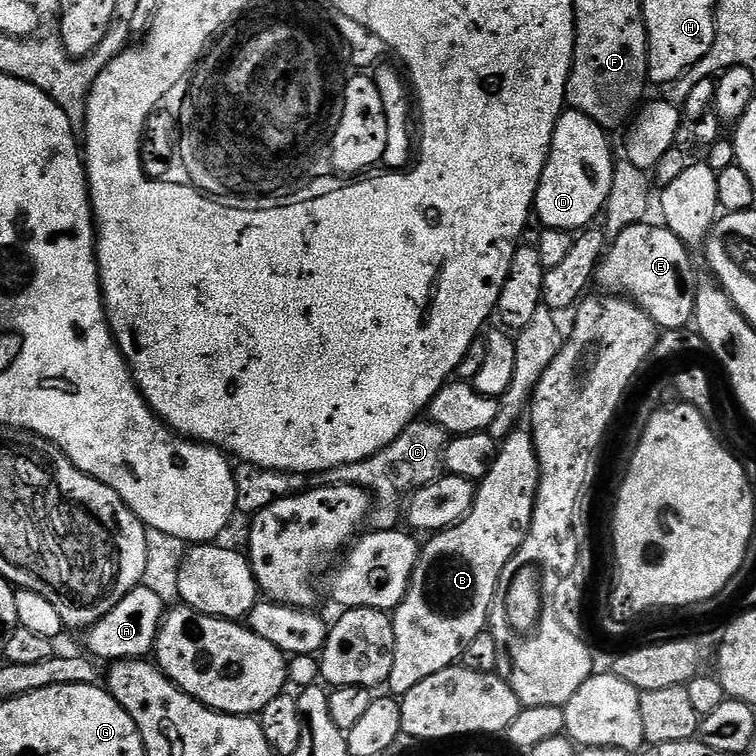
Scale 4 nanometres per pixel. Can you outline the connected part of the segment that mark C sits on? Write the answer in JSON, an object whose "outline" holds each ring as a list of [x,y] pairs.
{"outline":[[[417,419],[406,430],[402,430],[402,434],[398,434],[398,438],[390,442],[390,446],[386,446],[378,454],[362,462],[354,462],[323,473],[323,483],[328,486],[353,484],[363,488],[374,497],[374,504],[378,509],[375,513],[375,527],[379,530],[396,528],[399,520],[400,523],[402,520],[400,496],[411,497],[416,489],[425,488],[427,484],[433,484],[437,480],[444,468],[444,447],[448,445],[449,439],[449,433],[432,423],[431,419]]]}

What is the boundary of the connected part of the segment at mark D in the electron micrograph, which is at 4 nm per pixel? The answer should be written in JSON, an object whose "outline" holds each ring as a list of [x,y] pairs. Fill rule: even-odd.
{"outline":[[[561,112],[554,130],[552,149],[536,191],[535,219],[540,219],[544,228],[583,230],[589,227],[595,221],[592,219],[595,216],[597,219],[605,210],[611,190],[613,163],[610,136],[605,129],[581,112]]]}

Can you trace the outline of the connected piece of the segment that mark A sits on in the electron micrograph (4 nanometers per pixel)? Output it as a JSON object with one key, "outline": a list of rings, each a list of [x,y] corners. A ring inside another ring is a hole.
{"outline":[[[137,586],[124,595],[122,602],[114,606],[103,618],[94,622],[83,633],[87,655],[97,661],[138,660],[153,655],[160,626],[164,623],[166,603],[152,588]]]}

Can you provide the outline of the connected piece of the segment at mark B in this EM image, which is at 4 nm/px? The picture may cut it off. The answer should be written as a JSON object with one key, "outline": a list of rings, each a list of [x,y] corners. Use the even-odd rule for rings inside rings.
{"outline":[[[531,431],[509,432],[499,445],[496,461],[479,481],[470,511],[421,547],[406,598],[391,613],[394,666],[386,688],[393,697],[403,698],[430,674],[453,667],[466,646],[486,631],[498,578],[530,530],[539,481]]]}

